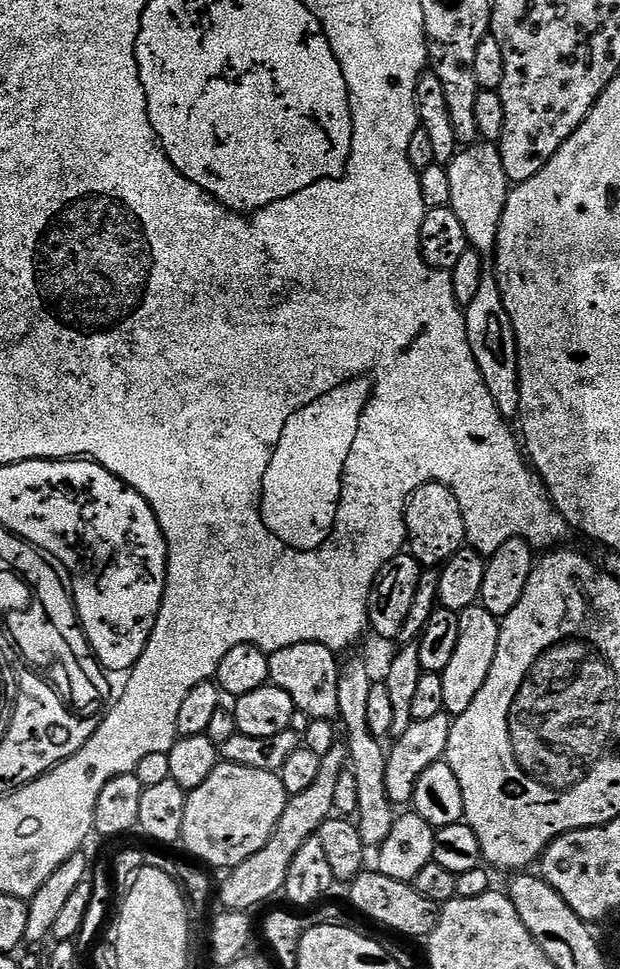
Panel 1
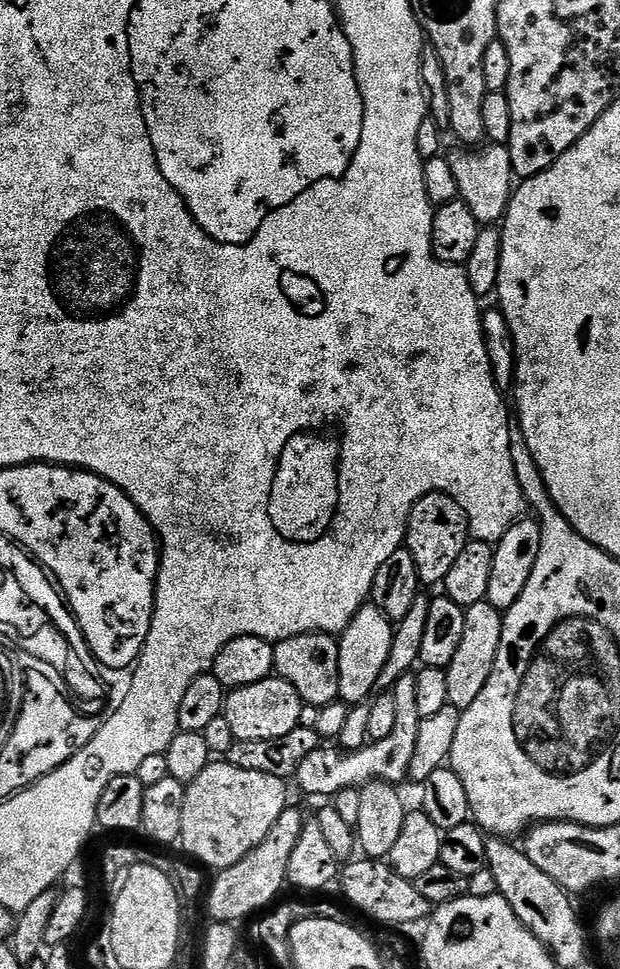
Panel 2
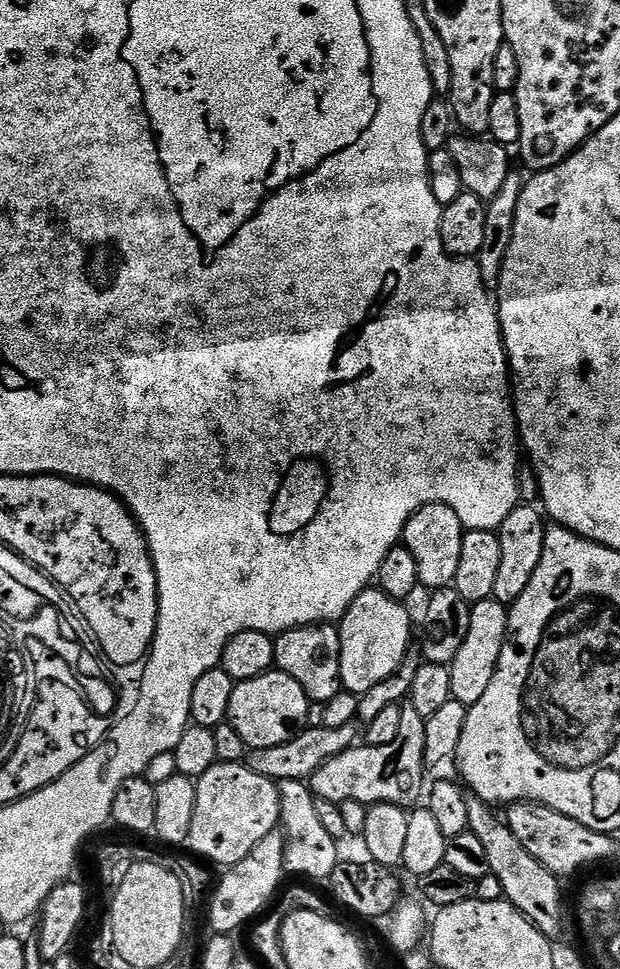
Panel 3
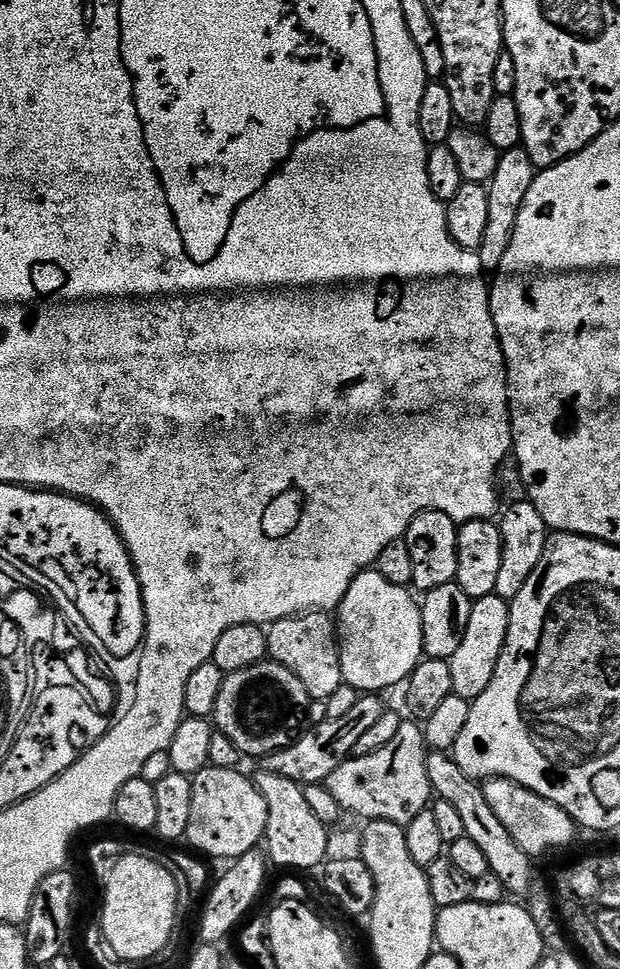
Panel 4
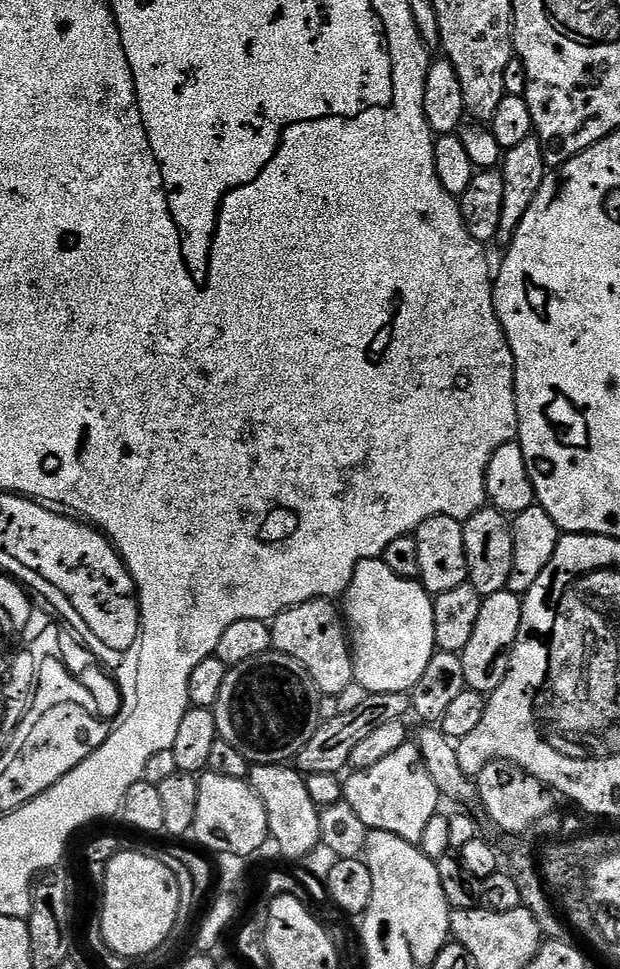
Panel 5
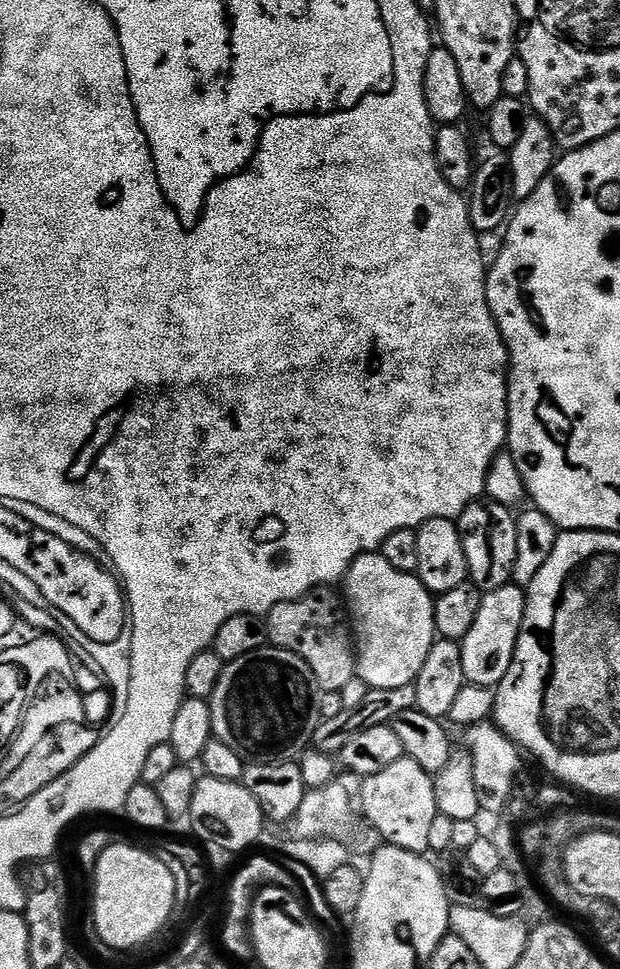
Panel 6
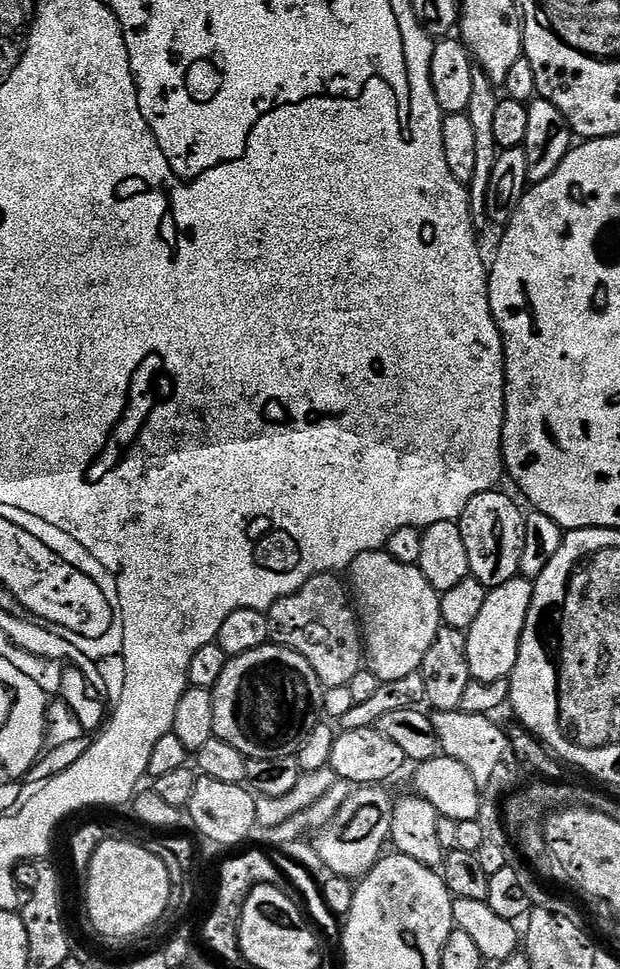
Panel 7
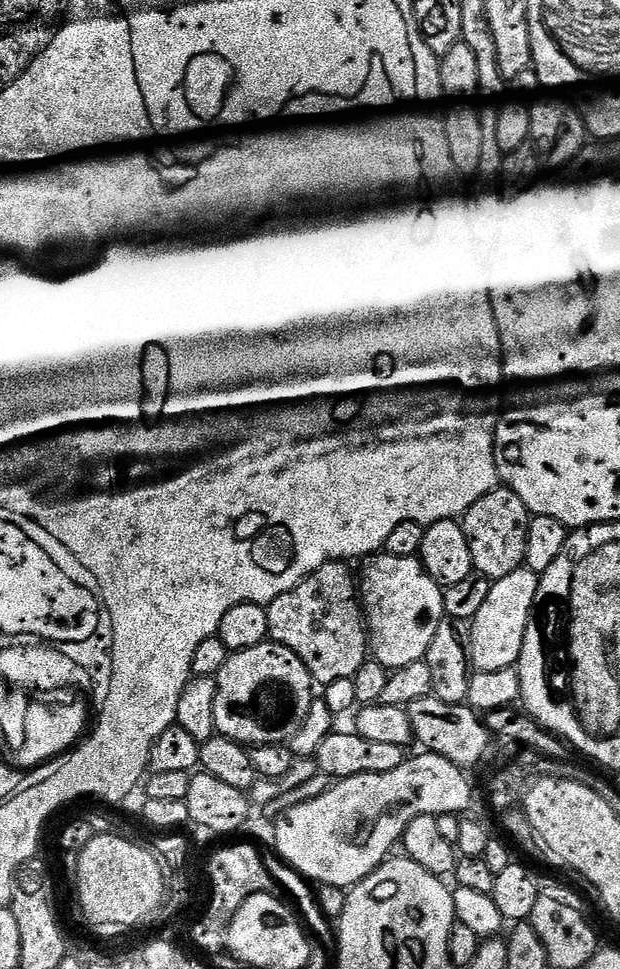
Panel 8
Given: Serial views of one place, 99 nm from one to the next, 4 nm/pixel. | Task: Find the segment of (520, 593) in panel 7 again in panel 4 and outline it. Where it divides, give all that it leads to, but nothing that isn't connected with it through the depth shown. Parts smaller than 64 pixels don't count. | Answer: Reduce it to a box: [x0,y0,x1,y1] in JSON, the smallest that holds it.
[448,594,510,701]

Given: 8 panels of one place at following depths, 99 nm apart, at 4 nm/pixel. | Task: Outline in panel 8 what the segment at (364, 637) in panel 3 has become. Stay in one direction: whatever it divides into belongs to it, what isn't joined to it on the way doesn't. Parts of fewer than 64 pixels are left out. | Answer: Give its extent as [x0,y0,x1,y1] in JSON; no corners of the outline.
[358,554,446,670]

